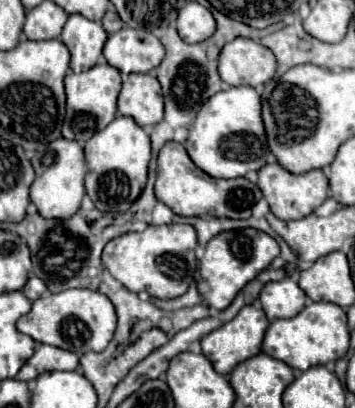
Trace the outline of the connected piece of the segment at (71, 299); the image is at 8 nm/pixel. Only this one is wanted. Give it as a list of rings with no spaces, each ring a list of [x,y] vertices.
[[[66,289],[62,293],[50,293],[36,299],[32,309],[18,319],[16,327],[38,343],[84,355],[86,351],[102,351],[110,343],[116,331],[116,311],[104,293],[92,289]]]

